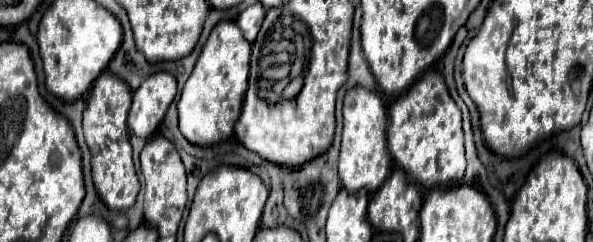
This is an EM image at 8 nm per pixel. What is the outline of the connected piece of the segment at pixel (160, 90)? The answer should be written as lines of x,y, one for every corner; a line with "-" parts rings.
166,73
150,75
136,91
134,103
128,113
128,127
138,137
152,137
164,119
166,109
176,97
176,79

